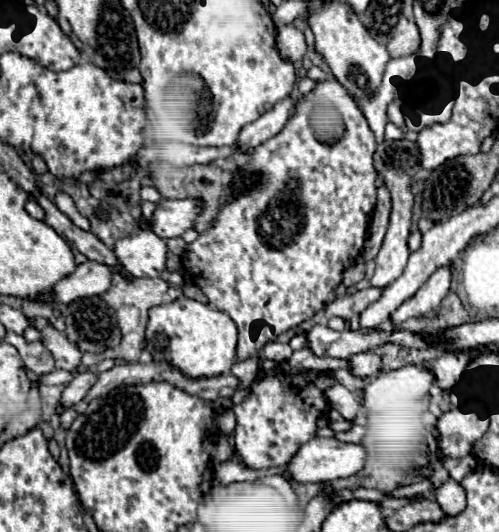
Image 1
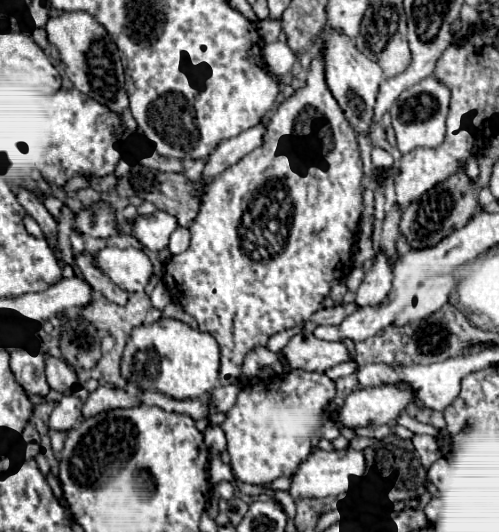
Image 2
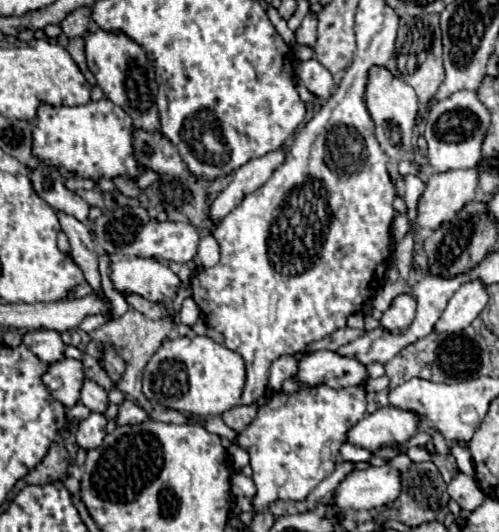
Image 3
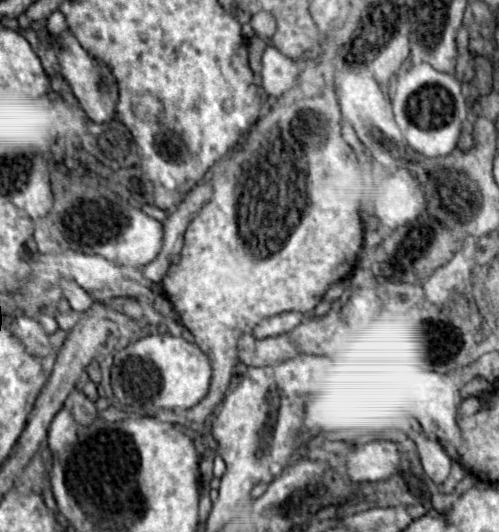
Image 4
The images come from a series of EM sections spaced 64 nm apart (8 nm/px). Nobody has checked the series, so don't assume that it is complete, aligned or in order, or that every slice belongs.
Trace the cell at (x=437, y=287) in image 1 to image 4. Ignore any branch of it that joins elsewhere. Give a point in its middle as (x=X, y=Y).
(x=461, y=268)

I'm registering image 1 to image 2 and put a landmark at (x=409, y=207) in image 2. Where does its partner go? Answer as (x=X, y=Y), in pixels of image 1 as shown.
(x=422, y=186)

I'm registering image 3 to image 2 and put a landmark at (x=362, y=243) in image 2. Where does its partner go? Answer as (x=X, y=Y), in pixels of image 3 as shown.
(x=391, y=260)

